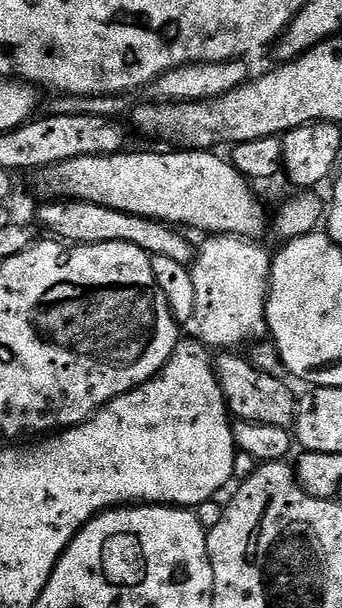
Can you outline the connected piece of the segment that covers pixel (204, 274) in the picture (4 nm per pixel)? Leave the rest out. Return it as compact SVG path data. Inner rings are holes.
M209 235L196 250L191 266L191 272L195 279L195 307L197 316L195 326L199 332L200 340L206 346L225 345L221 347L241 347L250 343L264 342L269 332L269 324L265 322L265 304L269 298L269 268L273 265L271 253L254 243L248 237L236 237L235 235Z

